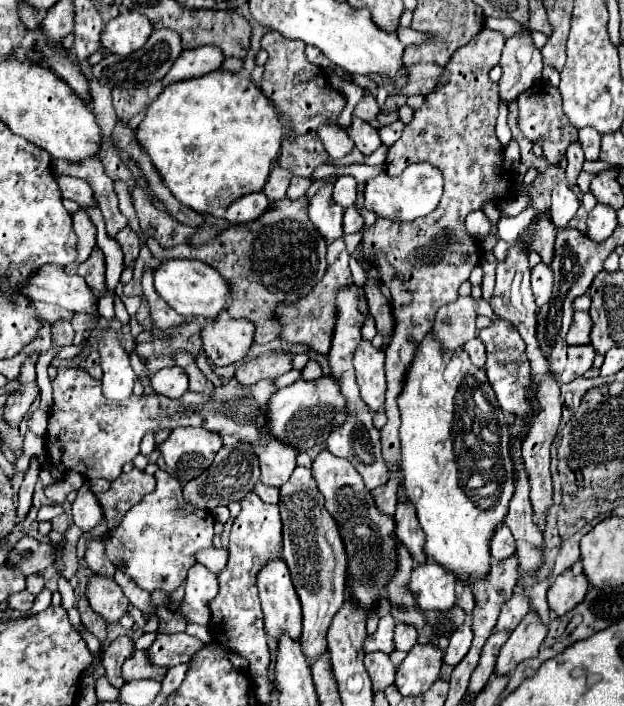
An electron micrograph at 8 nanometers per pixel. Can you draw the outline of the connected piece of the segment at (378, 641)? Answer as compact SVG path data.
M386 598L380 600L380 622L374 634L370 634L364 642L364 652L386 652L390 654L394 650L394 618L391 615L392 606Z

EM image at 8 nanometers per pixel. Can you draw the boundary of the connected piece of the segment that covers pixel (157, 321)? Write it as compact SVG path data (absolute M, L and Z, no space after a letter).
M146 270L144 272L144 276L142 276L142 288L144 288L144 298L148 302L148 310L150 310L150 318L152 318L152 328L154 330L170 330L170 328L178 328L178 326L184 326L186 324L186 318L180 316L180 314L176 314L156 294L152 270Z

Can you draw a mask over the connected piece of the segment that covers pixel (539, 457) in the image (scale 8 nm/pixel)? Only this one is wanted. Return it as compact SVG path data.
M546 376L540 386L538 386L538 406L540 406L540 414L536 416L530 432L526 434L524 442L522 442L522 456L524 456L524 464L530 476L530 500L532 500L532 510L534 510L534 522L538 524L538 530L544 532L546 528L546 516L548 516L548 508L552 506L552 496L554 496L554 488L552 488L552 474L550 474L550 446L552 440L556 438L556 430L560 424L560 384L554 376Z

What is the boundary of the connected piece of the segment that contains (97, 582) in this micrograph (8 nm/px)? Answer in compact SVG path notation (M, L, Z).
M92 576L88 582L86 598L96 614L100 614L106 624L118 624L118 620L128 612L128 598L112 578Z

